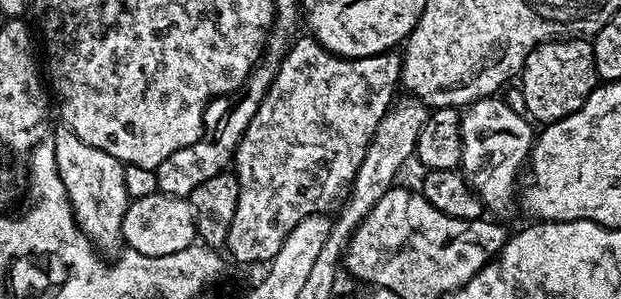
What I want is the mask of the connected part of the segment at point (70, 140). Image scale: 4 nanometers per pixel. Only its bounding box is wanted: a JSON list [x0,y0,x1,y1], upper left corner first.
[50,123,129,254]

